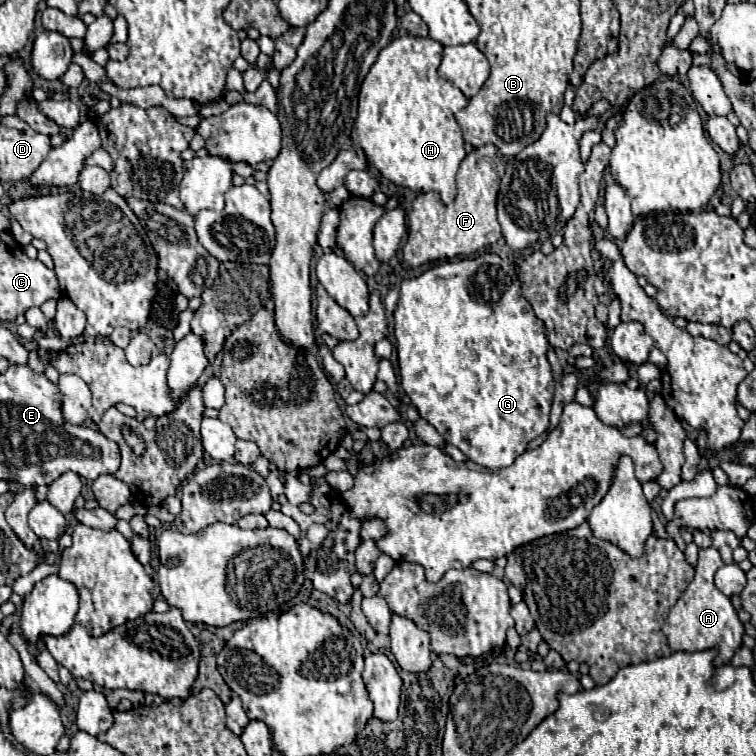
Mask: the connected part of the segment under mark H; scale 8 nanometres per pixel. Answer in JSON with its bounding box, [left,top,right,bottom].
[352,35,468,203]

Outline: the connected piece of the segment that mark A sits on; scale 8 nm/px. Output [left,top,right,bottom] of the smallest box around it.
[662,547,744,667]

